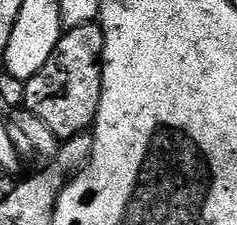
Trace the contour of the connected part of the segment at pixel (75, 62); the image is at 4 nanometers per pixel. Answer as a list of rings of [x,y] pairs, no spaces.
[[[99,22],[69,27],[63,32],[54,49],[50,53],[50,61],[34,77],[26,80],[23,110],[32,111],[50,128],[61,141],[85,134],[95,124],[98,105],[102,97],[102,73],[104,72],[104,34]]]

